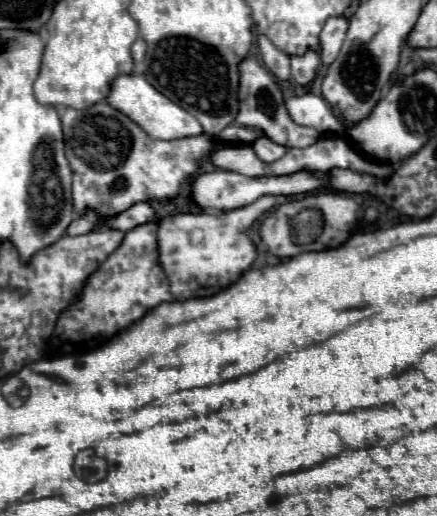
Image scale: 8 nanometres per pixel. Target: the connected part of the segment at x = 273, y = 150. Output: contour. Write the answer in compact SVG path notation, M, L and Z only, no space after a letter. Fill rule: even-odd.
M267 137L257 139L257 141L253 143L253 149L255 149L255 153L259 155L259 159L263 159L265 163L273 163L273 161L281 159L281 157L289 151L287 147L279 145L279 143L273 143L273 141L267 139Z

